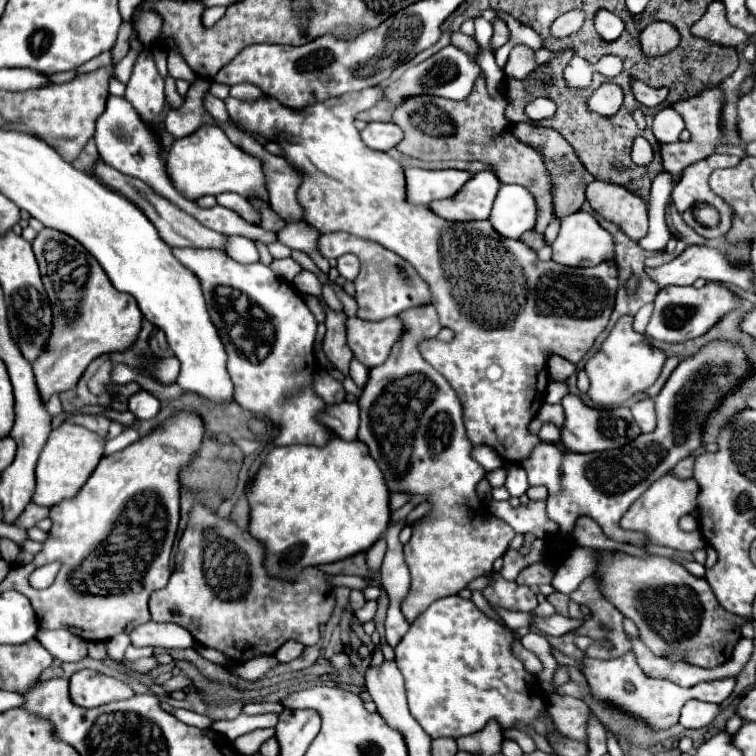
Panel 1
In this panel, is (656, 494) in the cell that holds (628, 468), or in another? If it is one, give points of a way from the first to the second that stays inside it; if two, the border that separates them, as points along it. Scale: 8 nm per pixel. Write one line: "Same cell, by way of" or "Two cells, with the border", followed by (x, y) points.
Two cells, with the border (623, 517), (629, 510), (629, 507), (657, 479), (663, 478), (667, 473), (671, 472)

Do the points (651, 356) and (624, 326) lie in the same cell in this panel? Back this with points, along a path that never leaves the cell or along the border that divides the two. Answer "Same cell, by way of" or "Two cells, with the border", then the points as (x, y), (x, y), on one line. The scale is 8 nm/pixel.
Same cell, by way of (628, 353)

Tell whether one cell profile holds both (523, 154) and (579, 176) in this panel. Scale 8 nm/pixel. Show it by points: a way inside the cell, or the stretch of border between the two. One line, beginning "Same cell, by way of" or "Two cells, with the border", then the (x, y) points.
Two cells, with the border (512, 125), (513, 135), (521, 143), (530, 145), (542, 155), (543, 163), (547, 168), (551, 182), (552, 214), (554, 216)

